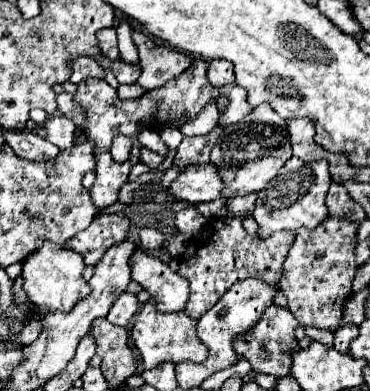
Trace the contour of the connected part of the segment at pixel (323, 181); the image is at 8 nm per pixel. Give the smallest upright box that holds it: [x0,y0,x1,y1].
[253,160,331,238]

